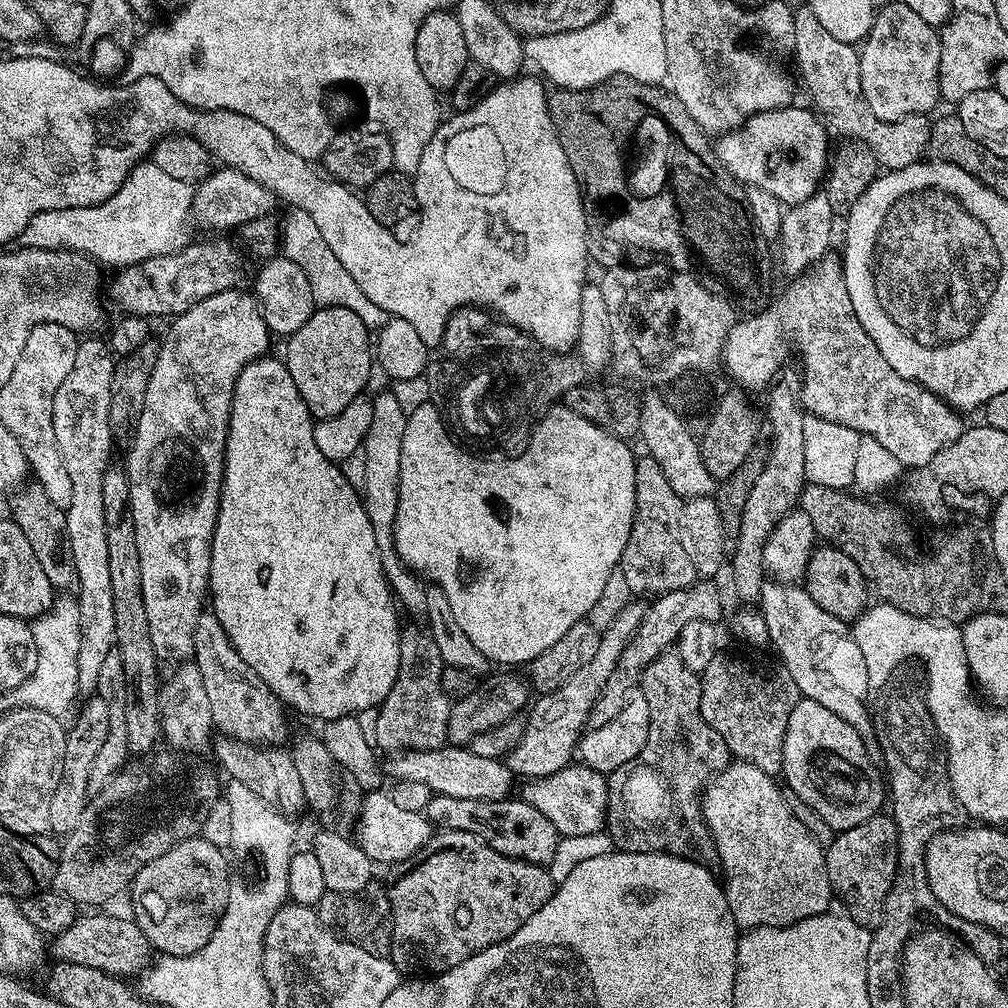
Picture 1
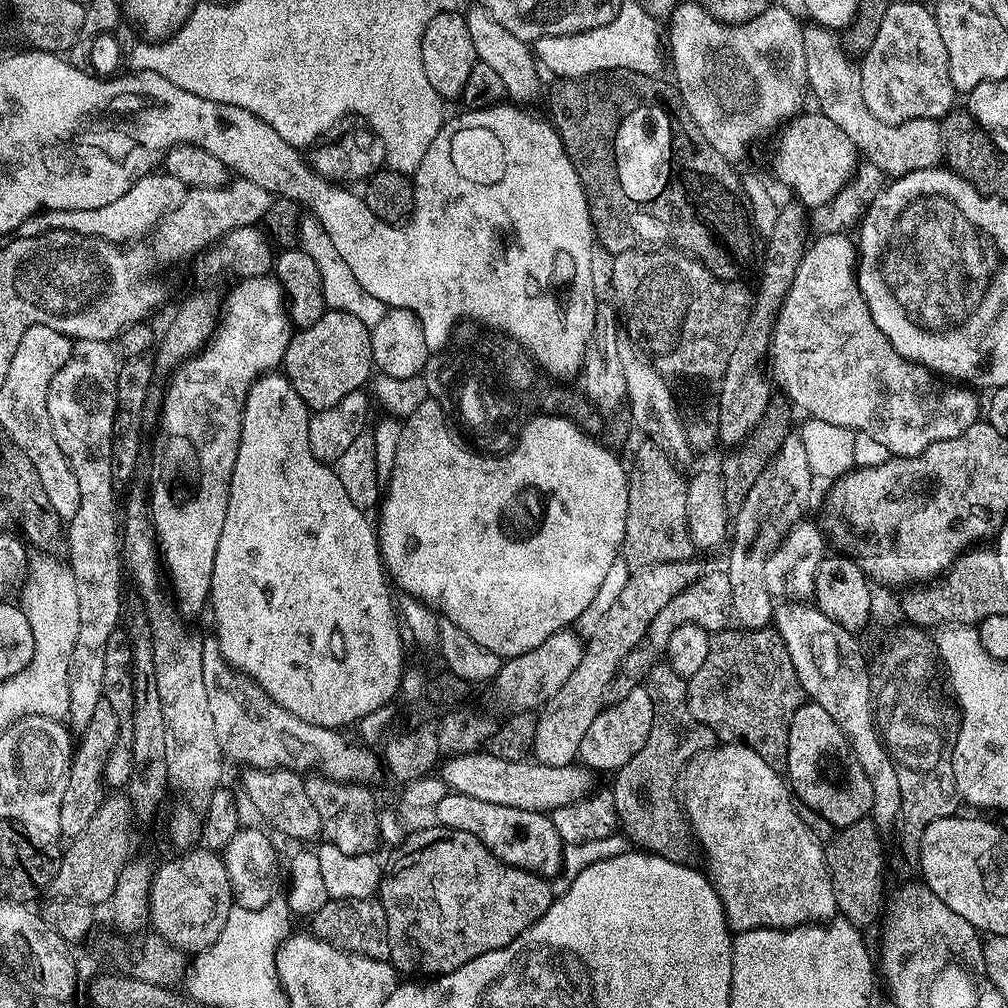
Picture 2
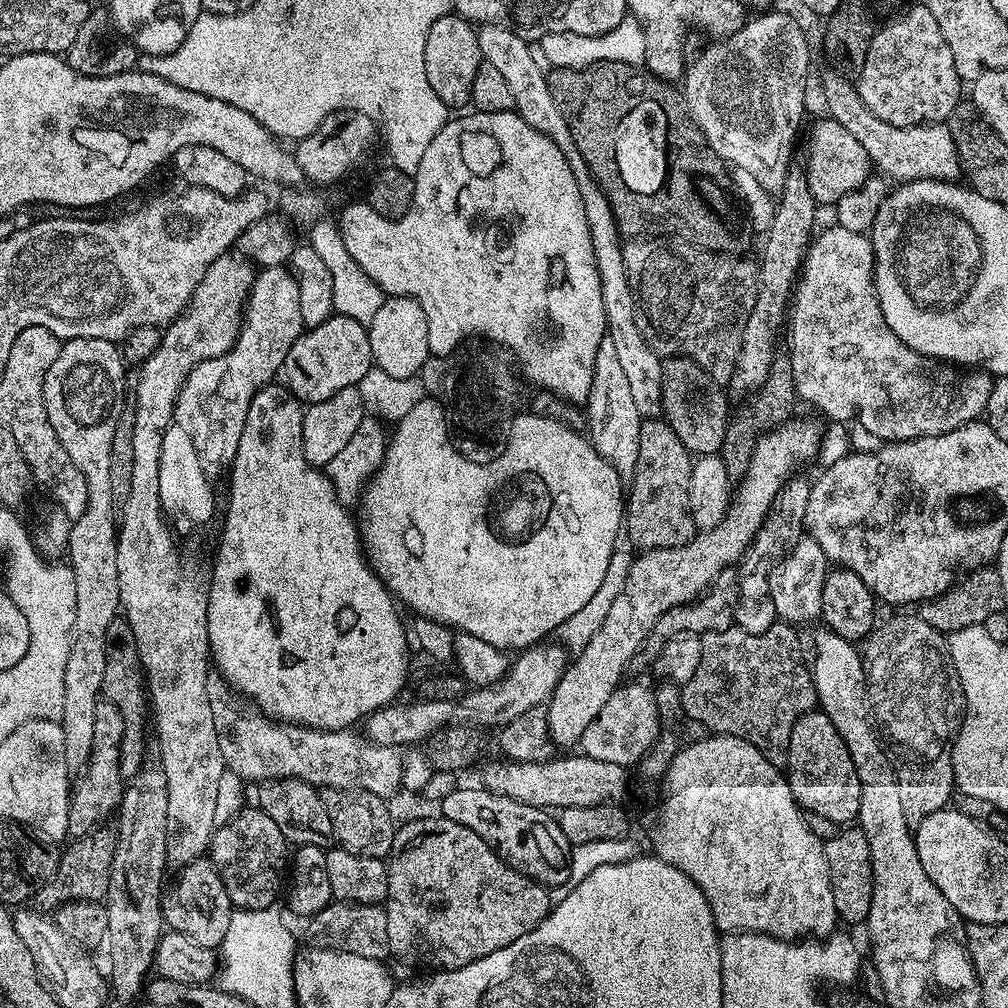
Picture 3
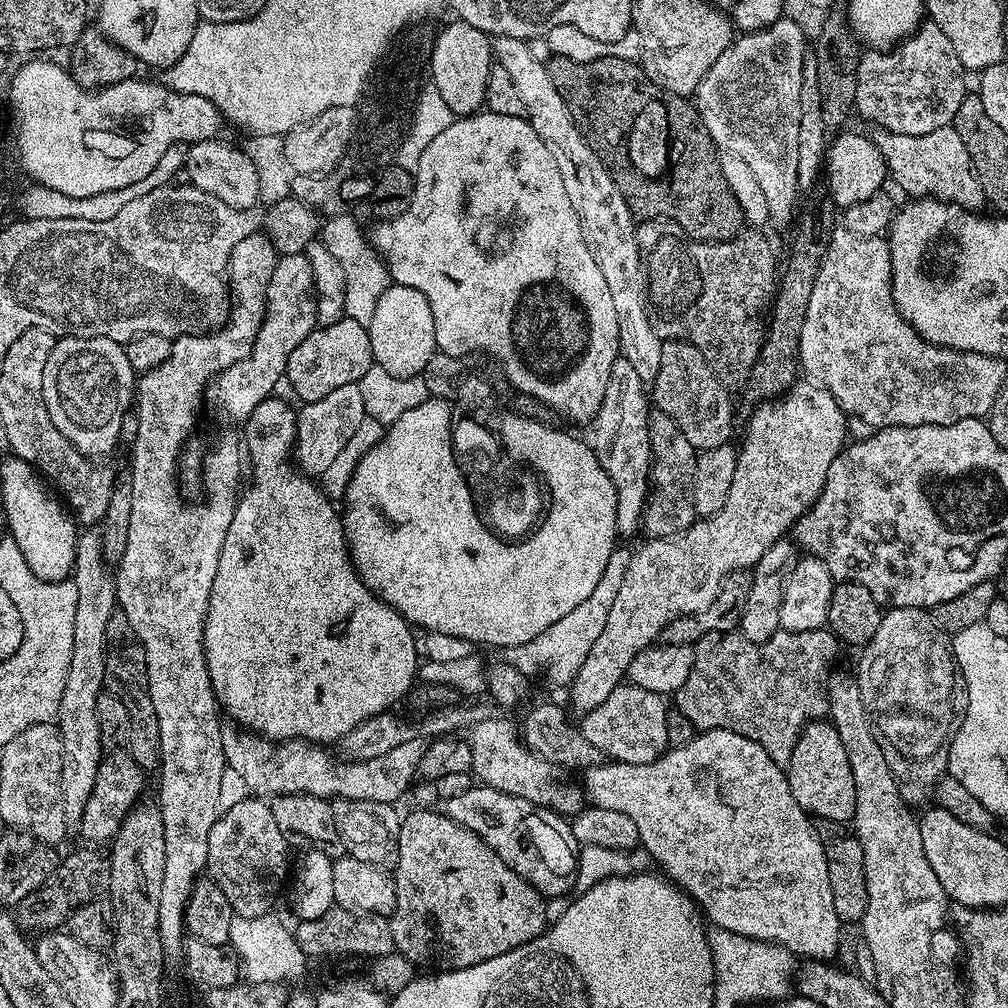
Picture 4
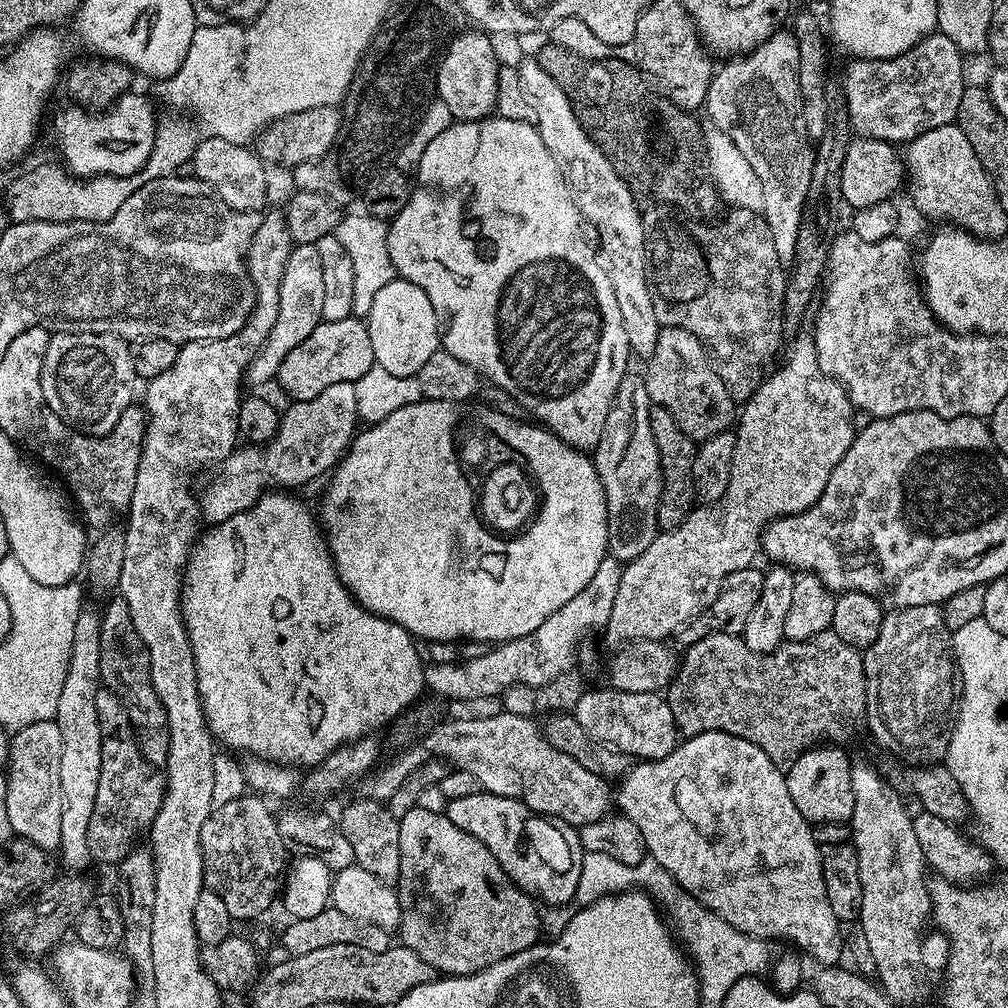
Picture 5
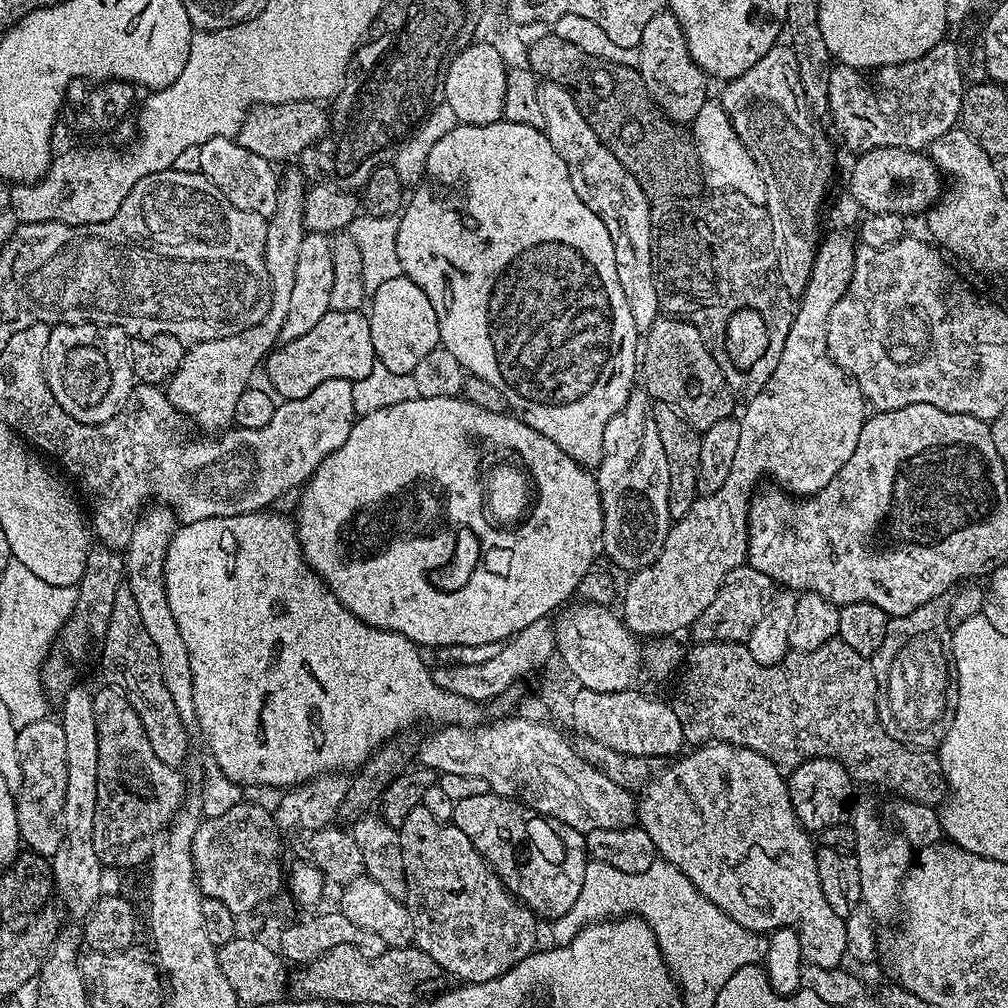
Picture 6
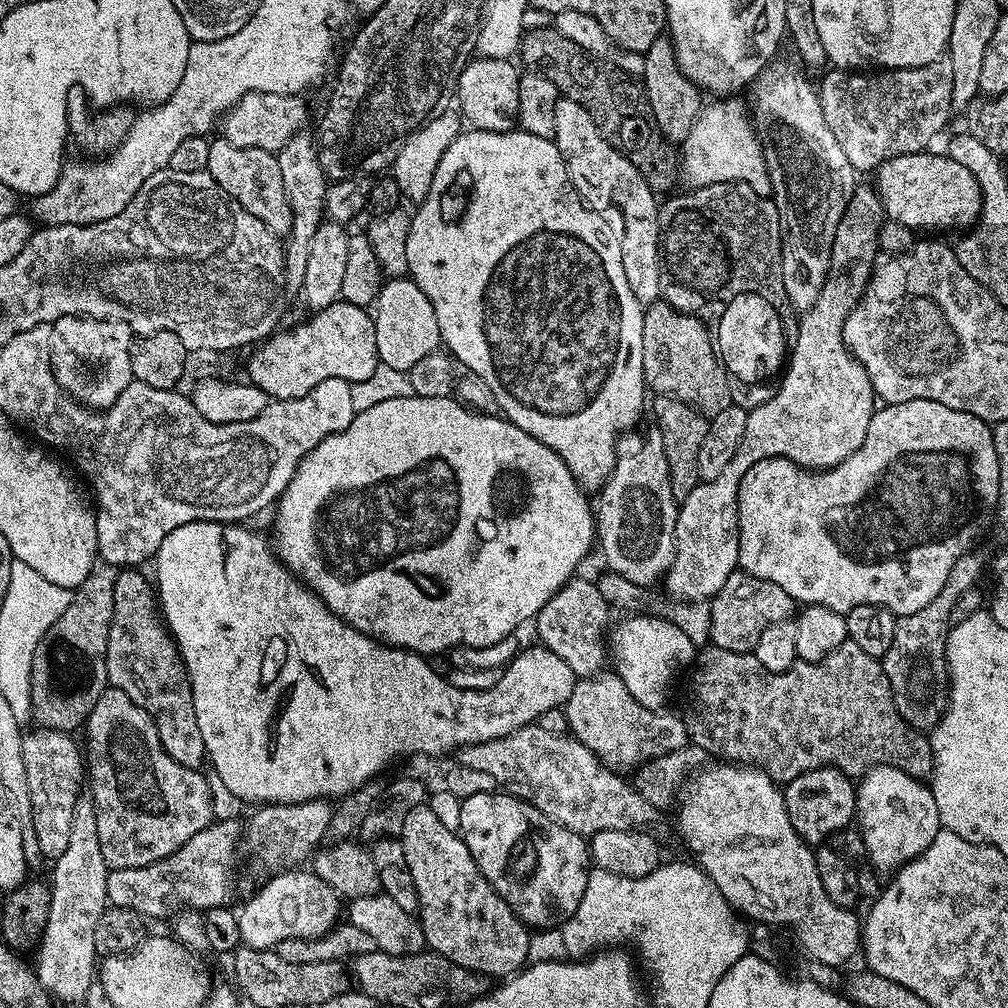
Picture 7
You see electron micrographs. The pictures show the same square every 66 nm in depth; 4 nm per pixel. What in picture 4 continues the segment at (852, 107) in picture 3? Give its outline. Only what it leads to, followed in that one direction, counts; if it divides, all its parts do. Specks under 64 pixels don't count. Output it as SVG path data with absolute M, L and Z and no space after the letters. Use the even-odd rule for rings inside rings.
M955 127L930 130L930 134L917 136L876 130L871 133L871 137L886 162L891 183L909 192L909 197L935 198L973 210L985 207L984 187L976 177L970 154L962 138L958 138Z

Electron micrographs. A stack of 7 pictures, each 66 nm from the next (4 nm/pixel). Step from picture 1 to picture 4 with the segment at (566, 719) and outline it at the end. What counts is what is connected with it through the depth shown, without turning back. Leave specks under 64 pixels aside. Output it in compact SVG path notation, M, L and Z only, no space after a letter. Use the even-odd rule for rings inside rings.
M797 382L779 398L761 403L754 408L752 416L746 421L746 427L748 427L748 429L744 432L744 445L739 445L736 453L734 482L730 482L730 494L726 498L726 506L722 506L722 510L718 510L718 514L697 519L696 523L691 524L681 535L667 536L661 540L645 539L643 541L645 544L642 545L640 549L635 549L635 551L631 553L629 566L626 569L626 576L622 581L618 596L610 609L610 614L607 615L606 626L603 627L602 634L595 639L595 643L591 647L590 652L586 655L585 662L583 662L581 669L577 672L577 676L574 677L571 682L572 704L577 708L577 713L583 714L589 712L590 710L594 710L594 706L606 702L607 696L610 695L618 685L625 683L630 662L634 662L634 658L641 650L653 647L653 645L661 639L660 631L662 631L667 624L675 625L683 616L693 616L696 612L706 611L706 609L715 602L717 596L720 595L723 581L729 579L733 574L740 574L745 570L755 569L757 562L762 558L762 554L766 554L769 546L781 539L781 537L785 535L784 531L786 531L787 528L789 531L820 496L820 491L824 489L824 483L826 482L826 474L830 474L830 462L834 462L834 458L838 458L838 454L845 448L846 441L849 439L847 436L848 423L850 423L850 420L838 406L835 398L833 398L825 388L820 387L820 385L815 382L804 383L808 384Z

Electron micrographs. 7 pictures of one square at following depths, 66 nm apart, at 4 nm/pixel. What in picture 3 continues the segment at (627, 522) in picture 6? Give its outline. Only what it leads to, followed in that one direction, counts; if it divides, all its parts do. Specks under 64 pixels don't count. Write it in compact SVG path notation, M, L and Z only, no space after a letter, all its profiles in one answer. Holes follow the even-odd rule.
M609 338L600 344L600 349L592 371L592 389L590 390L590 420L586 424L586 432L592 445L614 466L621 477L631 477L636 471L638 462L638 442L642 417L634 406L633 395L630 394L629 379L618 362L614 342Z

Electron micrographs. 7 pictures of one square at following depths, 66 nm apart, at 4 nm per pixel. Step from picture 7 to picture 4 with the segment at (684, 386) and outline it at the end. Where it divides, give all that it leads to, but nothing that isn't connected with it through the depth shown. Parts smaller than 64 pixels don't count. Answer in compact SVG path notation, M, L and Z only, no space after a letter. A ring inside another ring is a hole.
M669 339L661 350L661 362L659 363L658 374L650 384L650 400L659 411L670 414L674 422L678 422L678 430L686 434L690 446L698 450L722 446L729 443L732 436L732 422L734 423L734 400L732 402L729 389L714 374L714 370L706 362L706 358L697 348L688 343L687 340Z

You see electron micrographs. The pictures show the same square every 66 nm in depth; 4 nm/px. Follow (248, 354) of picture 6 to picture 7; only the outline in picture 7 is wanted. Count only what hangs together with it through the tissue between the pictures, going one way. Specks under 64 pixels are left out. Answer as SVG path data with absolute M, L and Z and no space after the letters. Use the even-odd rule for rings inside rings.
M301 134L290 138L290 142L286 142L284 149L276 156L276 161L278 170L282 170L282 186L286 190L286 198L290 202L290 214L292 215L292 229L286 234L286 243L282 248L284 286L289 293L299 293L304 287L308 247L314 238L314 230L318 230L318 226L325 219L324 199L330 181L318 162L316 146L311 135Z

